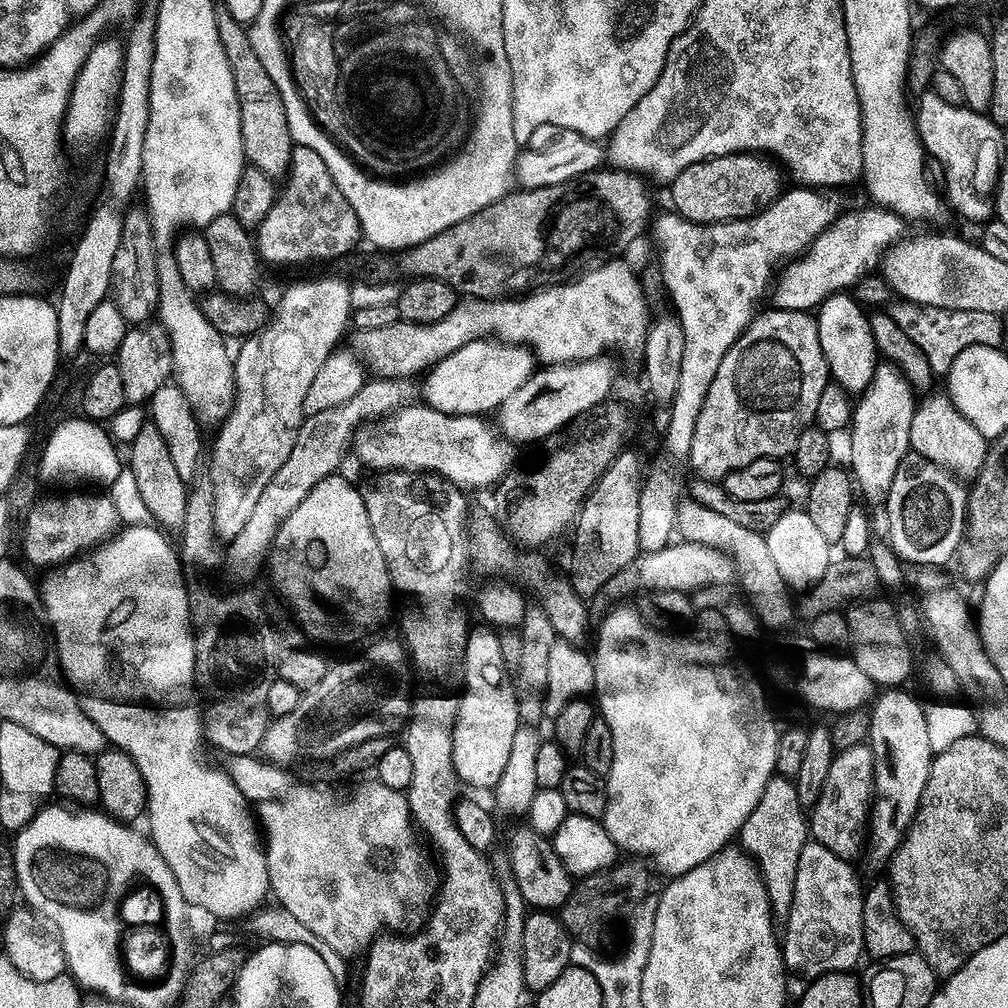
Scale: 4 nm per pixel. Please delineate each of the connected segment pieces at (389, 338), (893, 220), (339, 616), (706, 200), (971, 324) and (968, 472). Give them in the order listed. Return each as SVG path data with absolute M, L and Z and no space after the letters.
M608 258L599 266L589 267L579 276L562 284L549 284L547 288L537 288L535 292L503 300L477 300L464 298L457 303L446 318L433 324L415 324L398 319L392 325L378 329L366 329L359 333L355 347L363 363L372 368L377 377L415 377L415 372L425 370L446 358L454 350L475 340L495 338L505 344L519 344L529 349L541 365L577 364L580 360L594 360L605 355L607 348L617 348L620 352L643 353L644 343L650 331L648 325L648 304L644 301L644 288L636 281L632 268L620 258Z
M871 207L860 208L857 212L843 211L836 217L835 222L808 247L807 252L801 252L791 262L783 265L782 271L779 273L779 276L781 275L780 292L788 299L785 300L787 308L795 312L815 310L828 296L851 289L863 276L871 273L883 261L884 253L905 235L906 224L901 217L894 212L889 212L886 208Z
M343 474L330 475L307 494L288 517L282 521L272 545L268 549L266 572L272 575L272 584L288 596L292 612L312 636L320 640L336 640L355 628L372 624L388 608L388 592L393 591L386 562L371 532L370 519L364 505L364 492L356 489Z
M735 152L699 160L670 181L672 204L676 215L699 224L717 224L741 220L772 203L781 191L777 165L759 152Z
M896 298L884 308L890 318L906 331L916 346L926 354L927 362L935 375L945 375L954 358L966 348L976 344L1001 347L1004 330L1003 320L997 312L984 310L950 310L946 307L926 307L912 300Z
M928 394L916 405L916 413L910 422L910 449L920 456L925 456L939 468L946 468L957 477L979 477L980 468L988 453L989 441L956 409L947 394L932 396Z

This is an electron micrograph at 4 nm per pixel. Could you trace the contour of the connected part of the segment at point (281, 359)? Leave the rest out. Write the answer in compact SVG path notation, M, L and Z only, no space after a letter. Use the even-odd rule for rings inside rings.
M322 276L288 287L269 321L259 331L248 336L233 361L236 394L232 408L219 425L220 432L214 442L209 479L214 485L215 532L221 541L229 542L241 533L264 486L286 462L294 448L297 432L305 417L306 393L318 374L319 367L337 349L342 334L349 327L353 308L350 304L349 281L338 276Z

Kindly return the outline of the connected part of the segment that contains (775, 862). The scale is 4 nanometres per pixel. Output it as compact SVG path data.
M773 775L772 780L766 782L758 804L750 810L750 818L746 818L738 833L739 847L756 861L760 869L773 917L784 918L788 915L794 898L794 878L798 874L798 854L802 854L802 846L809 839L810 824L806 819L806 809L798 802L795 783L789 777Z

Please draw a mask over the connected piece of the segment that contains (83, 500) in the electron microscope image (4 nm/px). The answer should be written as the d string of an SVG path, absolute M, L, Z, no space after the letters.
M88 491L92 492L48 496L29 510L28 517L24 520L24 556L34 567L52 570L67 565L116 535L122 521L115 502L108 496L99 496L96 493L99 491Z

